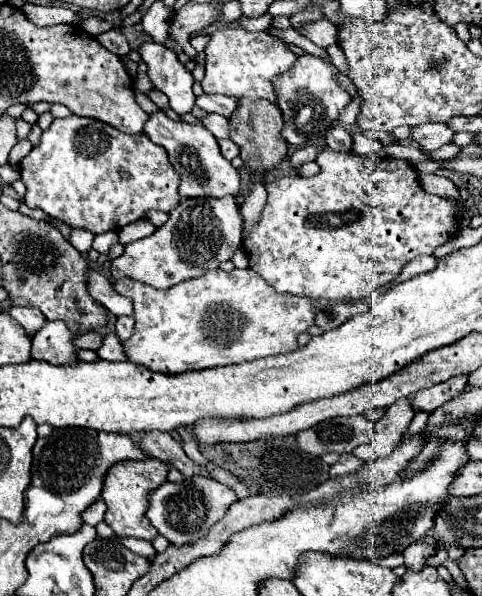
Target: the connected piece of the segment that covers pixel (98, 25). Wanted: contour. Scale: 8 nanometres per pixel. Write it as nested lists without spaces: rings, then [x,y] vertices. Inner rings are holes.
[[[87,18],[87,20],[83,20],[81,22],[81,28],[85,28],[91,36],[99,36],[101,32],[107,32],[107,30],[111,30],[113,28],[113,24],[111,22],[107,22],[107,20],[101,20],[101,18]]]

